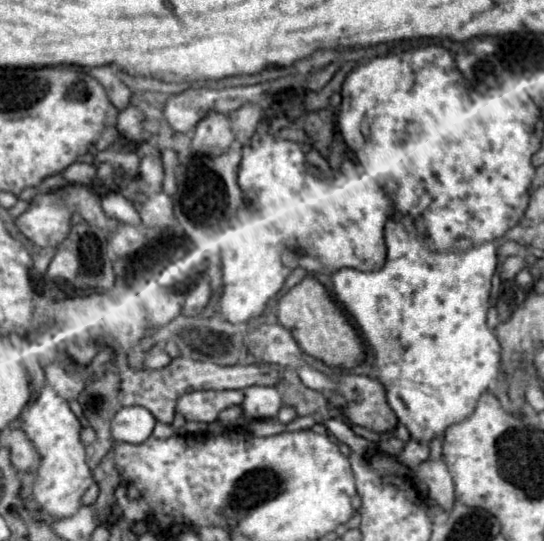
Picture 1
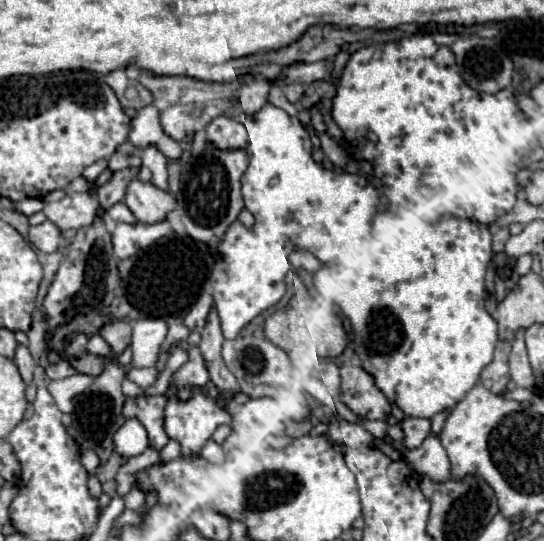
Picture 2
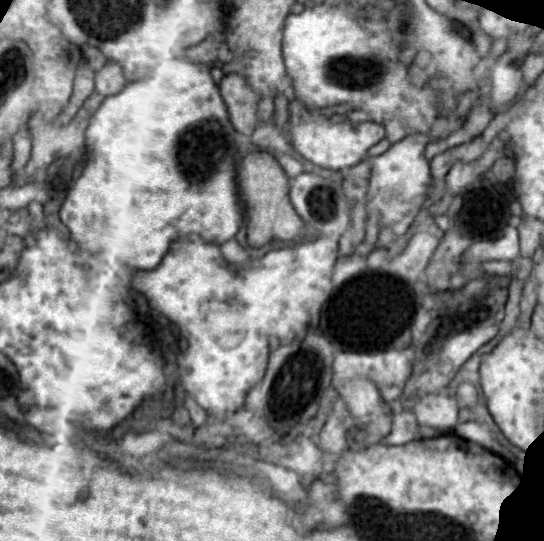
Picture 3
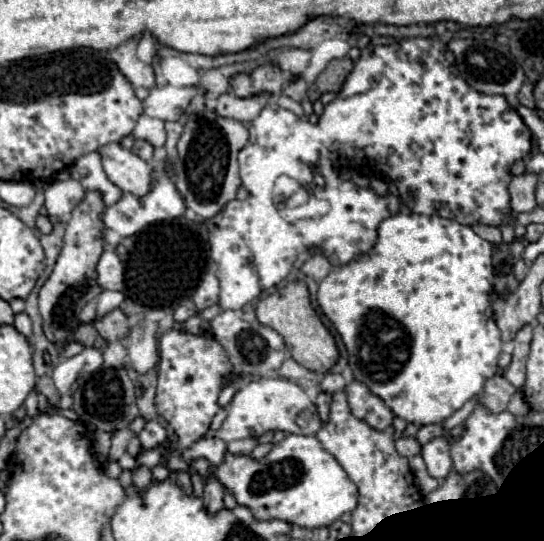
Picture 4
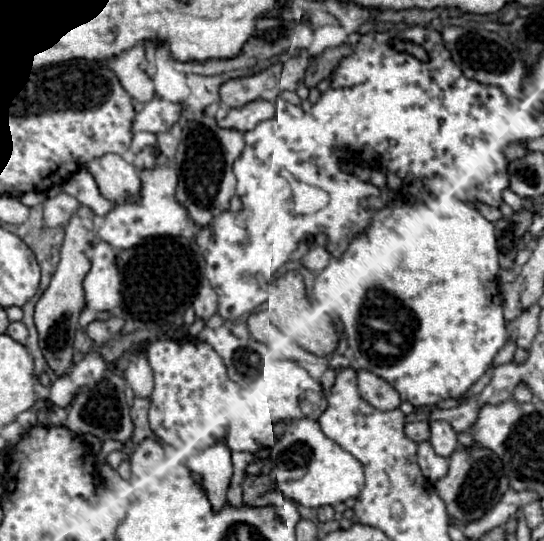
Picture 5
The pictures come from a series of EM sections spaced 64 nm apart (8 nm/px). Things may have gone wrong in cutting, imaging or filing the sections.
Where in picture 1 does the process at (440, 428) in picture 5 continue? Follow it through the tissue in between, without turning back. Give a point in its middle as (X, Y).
(435, 473)

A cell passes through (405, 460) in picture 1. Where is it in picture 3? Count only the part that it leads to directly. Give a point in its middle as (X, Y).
(201, 54)

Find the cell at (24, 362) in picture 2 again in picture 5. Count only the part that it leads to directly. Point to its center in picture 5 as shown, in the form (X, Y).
(17, 330)

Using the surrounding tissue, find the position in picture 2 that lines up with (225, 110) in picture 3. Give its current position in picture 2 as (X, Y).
(376, 381)

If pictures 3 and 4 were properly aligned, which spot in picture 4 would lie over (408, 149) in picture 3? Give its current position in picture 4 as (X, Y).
(192, 429)

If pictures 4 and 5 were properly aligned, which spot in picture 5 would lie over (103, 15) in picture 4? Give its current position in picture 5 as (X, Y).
(99, 30)

